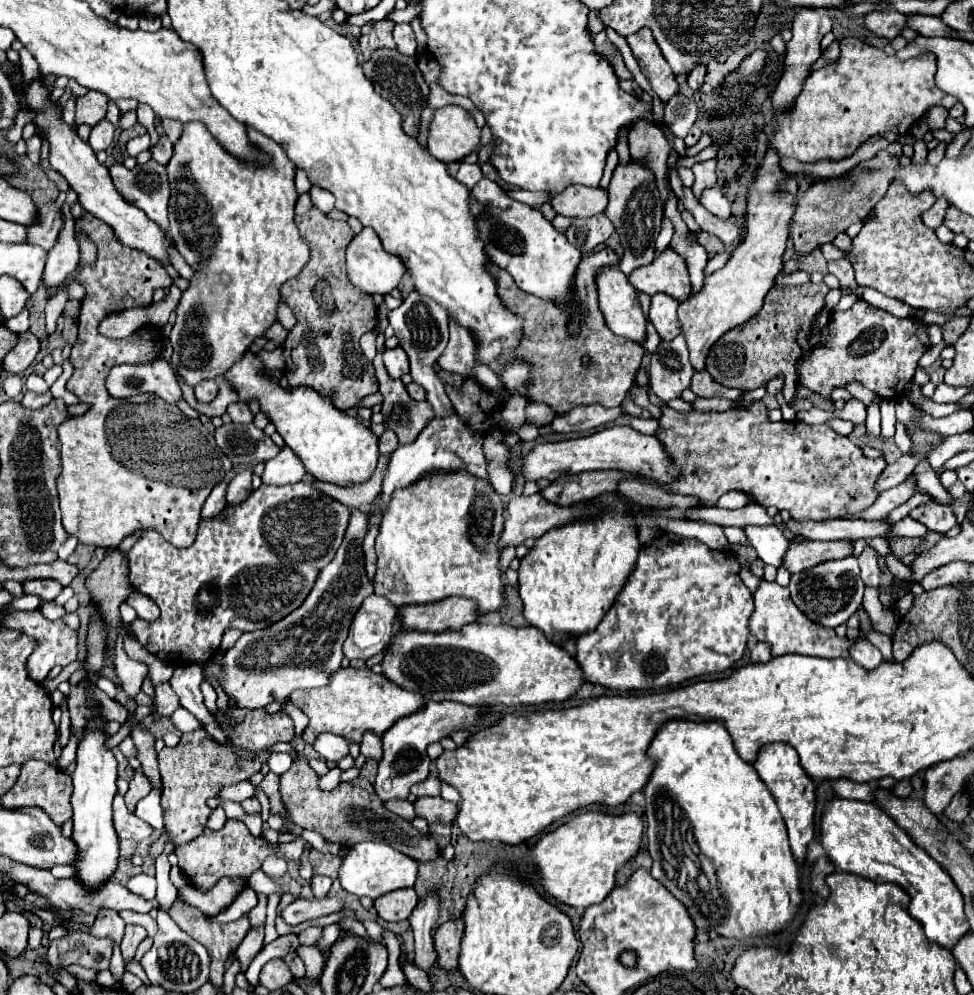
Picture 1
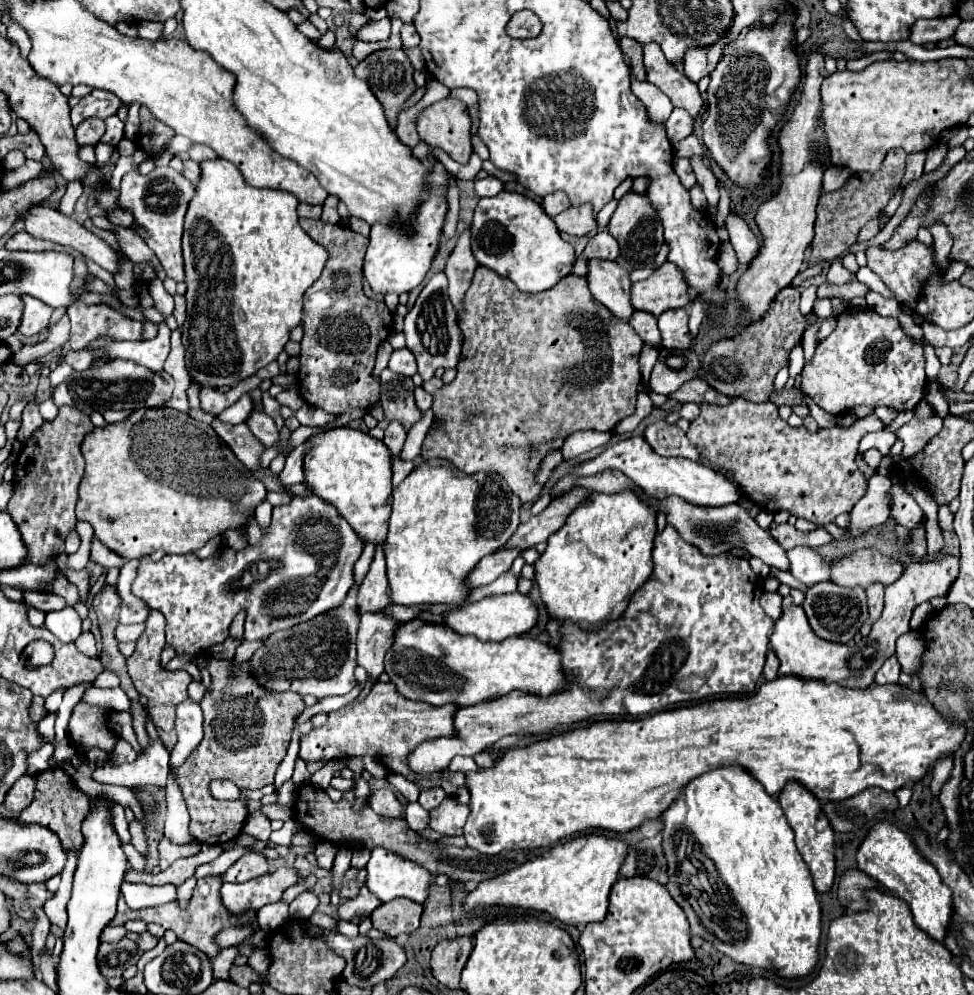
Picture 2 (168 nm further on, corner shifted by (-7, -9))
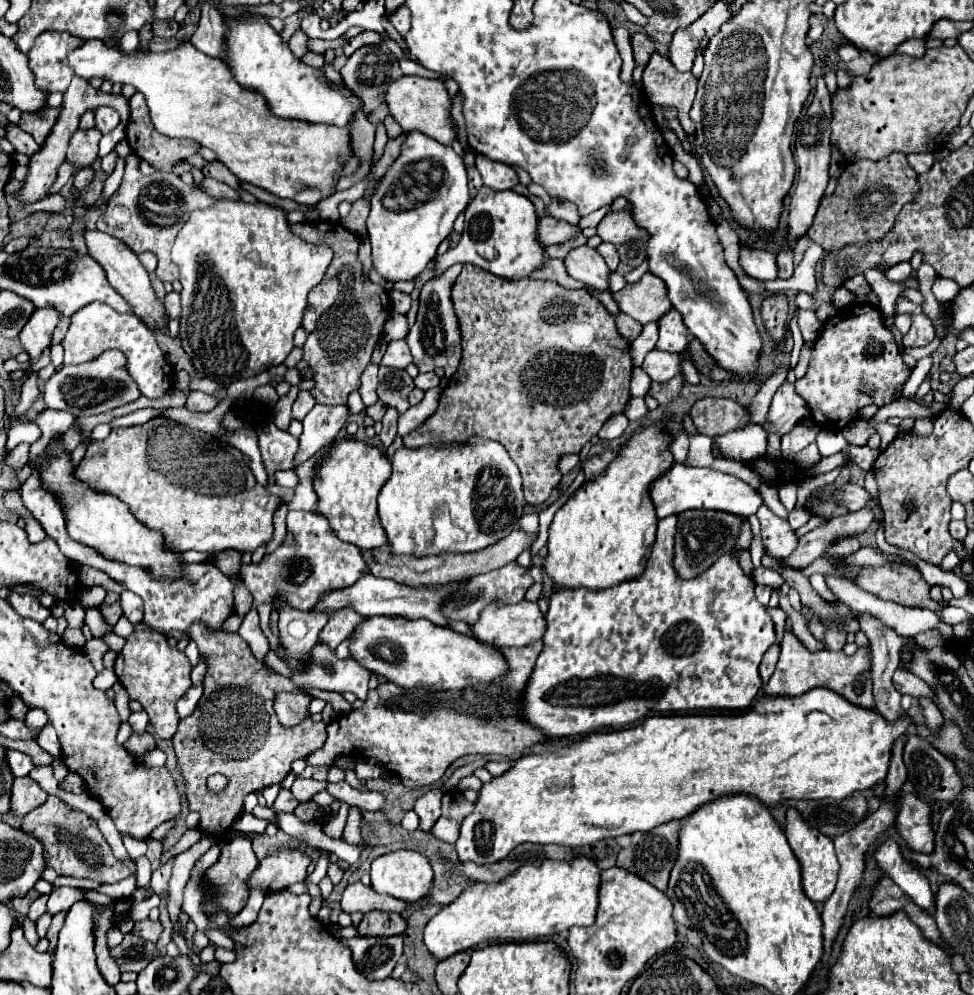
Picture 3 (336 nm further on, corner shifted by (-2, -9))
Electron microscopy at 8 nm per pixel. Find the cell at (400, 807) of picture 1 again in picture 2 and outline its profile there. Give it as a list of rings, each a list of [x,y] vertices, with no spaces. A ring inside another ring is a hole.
[[[390,789],[374,791],[370,797],[370,805],[382,817],[402,817],[404,811],[404,805],[396,799],[396,795]]]

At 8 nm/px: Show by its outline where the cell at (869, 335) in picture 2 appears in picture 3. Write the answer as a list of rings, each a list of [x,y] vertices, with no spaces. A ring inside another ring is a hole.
[[[865,303],[841,309],[837,317],[825,323],[823,333],[815,341],[807,373],[803,379],[795,381],[795,389],[807,401],[817,427],[841,431],[857,419],[859,409],[865,405],[875,403],[877,407],[883,407],[891,403],[897,385],[905,383],[909,375],[911,369],[903,363],[891,331],[883,325],[883,313]],[[863,383],[877,387],[873,397],[859,391],[859,385]]]

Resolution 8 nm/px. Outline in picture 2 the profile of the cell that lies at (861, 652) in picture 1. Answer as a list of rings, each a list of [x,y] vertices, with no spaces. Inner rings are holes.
[[[892,655],[890,659],[886,659],[886,663],[878,669],[874,683],[878,685],[886,685],[886,683],[898,683],[898,675],[900,675],[900,663],[896,661],[896,657]]]

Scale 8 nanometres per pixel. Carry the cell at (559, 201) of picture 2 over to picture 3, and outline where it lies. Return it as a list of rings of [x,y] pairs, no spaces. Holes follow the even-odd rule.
[[[553,199],[549,205],[549,213],[551,213],[551,217],[557,217],[571,225],[577,225],[581,219],[577,213],[577,205],[571,201],[563,201],[563,199]]]

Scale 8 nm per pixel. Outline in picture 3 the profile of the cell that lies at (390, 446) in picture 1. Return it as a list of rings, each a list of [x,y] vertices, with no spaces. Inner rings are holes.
[[[387,407],[385,417],[383,417],[383,421],[381,421],[381,423],[383,423],[383,431],[379,433],[379,439],[381,439],[381,443],[383,443],[385,447],[389,447],[389,445],[393,443],[395,435],[397,435],[397,417],[399,417],[397,409]]]

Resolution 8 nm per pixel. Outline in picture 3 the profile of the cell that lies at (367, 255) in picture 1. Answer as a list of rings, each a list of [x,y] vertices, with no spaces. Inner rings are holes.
[[[419,131],[407,133],[401,155],[385,171],[371,197],[367,231],[373,245],[373,265],[379,275],[387,281],[415,279],[435,259],[439,243],[453,231],[453,223],[465,211],[469,199],[463,159],[449,145],[437,143]],[[391,193],[405,193],[403,209],[385,209],[383,199]]]

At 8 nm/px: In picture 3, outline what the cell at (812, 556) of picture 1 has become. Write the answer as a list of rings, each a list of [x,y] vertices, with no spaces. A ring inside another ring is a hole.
[[[885,565],[865,567],[857,579],[857,585],[879,599],[901,603],[905,607],[925,607],[941,611],[941,603],[929,597],[929,585],[921,573],[907,565]]]

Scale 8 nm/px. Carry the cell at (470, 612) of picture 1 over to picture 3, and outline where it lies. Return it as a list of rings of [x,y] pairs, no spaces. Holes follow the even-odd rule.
[[[523,599],[517,605],[503,605],[503,607],[495,607],[493,603],[487,605],[481,613],[481,619],[471,629],[481,643],[487,643],[491,647],[525,647],[537,639],[543,639],[545,627],[547,627],[547,621],[539,611],[537,603]]]

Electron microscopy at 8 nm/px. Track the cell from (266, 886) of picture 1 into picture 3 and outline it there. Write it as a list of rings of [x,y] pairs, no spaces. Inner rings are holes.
[[[401,935],[393,937],[353,937],[343,939],[353,951],[357,969],[369,979],[385,979],[391,975],[395,963],[403,953]]]

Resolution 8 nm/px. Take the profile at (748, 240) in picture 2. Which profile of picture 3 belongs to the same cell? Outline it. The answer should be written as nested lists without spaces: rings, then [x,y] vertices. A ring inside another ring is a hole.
[[[741,247],[741,257],[739,257],[741,267],[747,271],[747,275],[759,279],[759,281],[771,281],[777,279],[777,261],[775,255],[769,251],[755,251],[749,247]]]

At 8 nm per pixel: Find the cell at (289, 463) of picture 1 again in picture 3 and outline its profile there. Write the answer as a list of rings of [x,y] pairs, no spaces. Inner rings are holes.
[[[317,403],[307,417],[303,419],[303,433],[299,437],[301,447],[297,453],[297,465],[305,463],[309,457],[313,457],[323,445],[331,443],[341,427],[349,419],[349,407],[347,405],[321,405]]]

